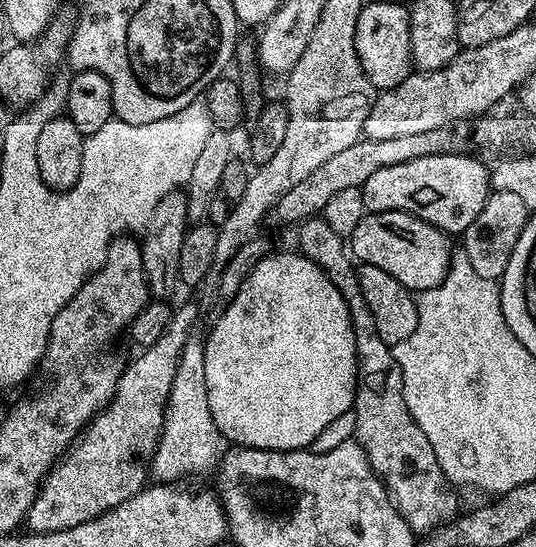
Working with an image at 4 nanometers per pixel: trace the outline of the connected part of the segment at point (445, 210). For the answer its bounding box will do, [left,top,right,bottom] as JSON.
[363,153,490,237]

